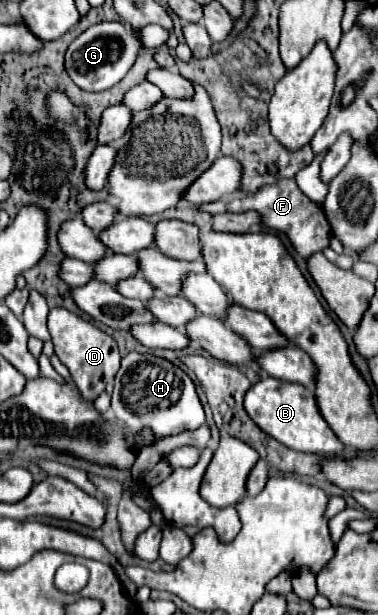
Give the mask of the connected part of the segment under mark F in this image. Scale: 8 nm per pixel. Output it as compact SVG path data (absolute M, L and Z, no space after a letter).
M296 179L294 181L278 181L278 185L264 185L262 189L258 189L258 193L236 197L226 205L226 211L234 211L234 213L256 211L256 213L260 213L262 223L268 229L284 233L290 239L296 253L302 255L304 259L310 257L312 253L318 253L324 247L328 247L328 241L332 237L332 229L330 229L330 225L326 221L324 209L320 205L316 205L314 201L310 201L298 189Z

